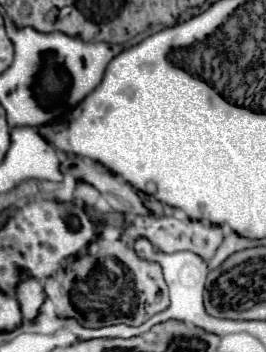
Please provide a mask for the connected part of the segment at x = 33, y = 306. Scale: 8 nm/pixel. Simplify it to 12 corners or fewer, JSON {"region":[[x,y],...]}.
{"region":[[26,278],[16,288],[26,322],[32,322],[46,298],[44,284]]}

